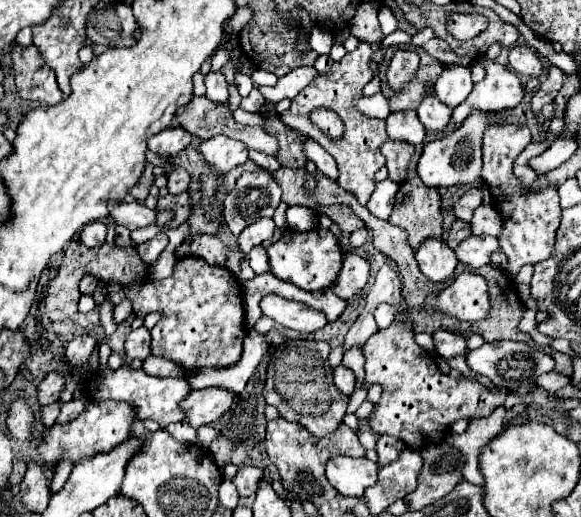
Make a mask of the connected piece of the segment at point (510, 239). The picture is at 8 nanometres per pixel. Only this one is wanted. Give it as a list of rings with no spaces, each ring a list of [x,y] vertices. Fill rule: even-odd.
[[[501,124],[491,126],[483,136],[483,172],[481,178],[489,186],[493,196],[493,208],[503,218],[503,230],[499,234],[501,252],[507,256],[507,274],[515,278],[521,266],[537,264],[553,254],[553,242],[557,234],[557,226],[561,224],[561,206],[557,186],[543,186],[539,190],[523,188],[521,178],[513,174],[515,158],[531,144],[531,132],[527,126],[517,124]]]

